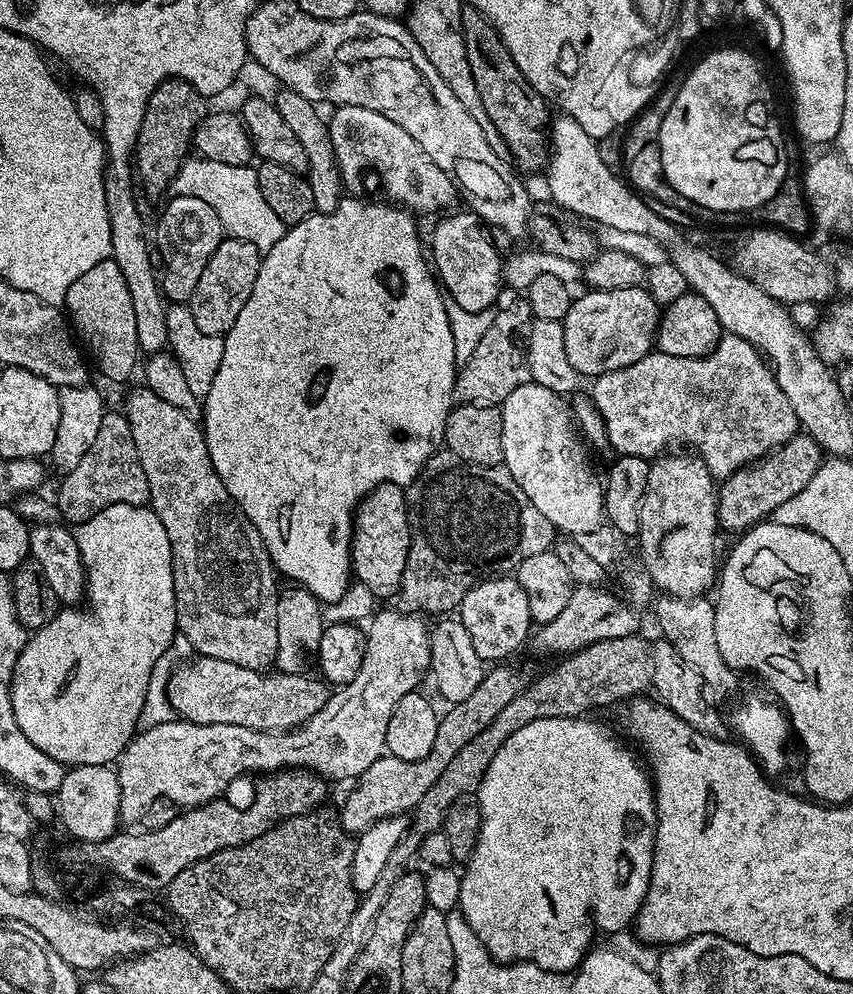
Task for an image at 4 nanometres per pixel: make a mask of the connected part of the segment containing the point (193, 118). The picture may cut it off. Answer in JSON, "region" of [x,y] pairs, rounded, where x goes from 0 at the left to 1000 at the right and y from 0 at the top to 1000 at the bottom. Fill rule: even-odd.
{"region":[[[198,78],[176,95],[171,115],[166,119],[166,131],[162,131],[157,169],[162,181],[178,193],[197,193],[200,183],[216,162],[222,160],[226,148],[225,136],[246,112],[245,102],[219,80]]]}

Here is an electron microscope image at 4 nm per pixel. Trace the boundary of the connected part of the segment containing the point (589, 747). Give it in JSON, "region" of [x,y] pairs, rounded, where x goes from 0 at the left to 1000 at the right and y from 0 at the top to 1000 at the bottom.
{"region":[[[631,722],[631,726],[612,730],[612,734],[603,734],[603,738],[589,746],[589,755],[579,759],[574,775],[570,775],[556,798],[557,808],[563,811],[563,838],[552,863],[542,873],[537,915],[565,948],[569,959],[583,968],[618,968],[644,974],[647,978],[669,979],[679,974],[695,953],[694,941],[699,938],[699,930],[708,938],[729,937],[744,927],[757,903],[769,846],[769,803],[764,786],[747,758],[730,743],[721,744],[710,729],[694,723],[699,722]]]}

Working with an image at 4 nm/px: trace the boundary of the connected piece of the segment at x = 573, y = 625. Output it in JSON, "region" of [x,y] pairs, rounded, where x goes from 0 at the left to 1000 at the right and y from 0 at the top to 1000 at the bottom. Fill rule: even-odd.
{"region":[[[754,569],[732,571],[727,575],[727,588],[732,591],[732,604],[726,604],[717,596],[712,596],[712,591],[682,588],[672,591],[668,606],[649,626],[640,626],[627,633],[623,641],[623,651],[628,651],[633,656],[657,656],[669,658],[692,650],[696,646],[706,646],[710,642],[729,642],[751,635],[750,615],[763,609],[767,604],[767,589],[762,577]]]}

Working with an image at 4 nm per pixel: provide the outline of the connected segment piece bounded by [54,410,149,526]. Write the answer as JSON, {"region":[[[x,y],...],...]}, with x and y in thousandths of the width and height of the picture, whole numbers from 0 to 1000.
{"region":[[[123,413],[120,430],[115,432],[106,453],[96,457],[96,465],[91,465],[87,473],[74,476],[72,483],[75,484],[63,499],[63,506],[69,511],[69,518],[84,529],[110,521],[110,517],[115,517],[115,513],[124,513],[124,509],[175,506],[171,477],[166,473],[166,465],[162,465],[157,437],[152,437],[150,421],[144,413]]]}

